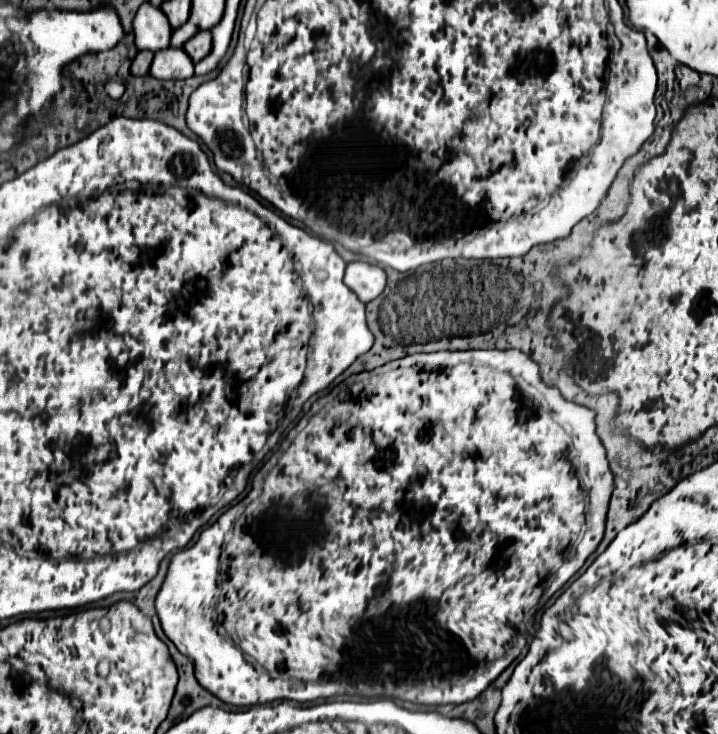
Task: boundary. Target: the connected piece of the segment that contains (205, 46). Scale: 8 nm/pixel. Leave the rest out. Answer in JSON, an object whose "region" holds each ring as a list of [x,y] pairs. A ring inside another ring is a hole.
{"region":[[[197,32],[197,36],[193,36],[193,40],[185,42],[183,50],[191,56],[193,62],[199,62],[211,50],[211,32]]]}

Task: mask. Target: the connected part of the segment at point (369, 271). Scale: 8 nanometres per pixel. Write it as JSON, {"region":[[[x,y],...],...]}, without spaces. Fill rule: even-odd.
{"region":[[[349,262],[343,282],[357,294],[361,302],[367,304],[385,288],[385,272],[369,262]]]}

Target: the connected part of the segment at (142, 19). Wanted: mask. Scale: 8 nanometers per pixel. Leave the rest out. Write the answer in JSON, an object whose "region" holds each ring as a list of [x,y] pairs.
{"region":[[[149,2],[141,4],[141,8],[135,14],[133,20],[133,32],[135,32],[135,46],[139,50],[163,50],[169,46],[171,38],[171,26],[167,22],[167,16],[153,8]]]}

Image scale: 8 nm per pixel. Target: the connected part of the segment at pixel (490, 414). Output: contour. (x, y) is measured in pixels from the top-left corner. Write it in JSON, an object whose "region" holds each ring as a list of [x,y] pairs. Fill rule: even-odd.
{"region":[[[465,350],[465,352],[411,354],[385,364],[381,372],[369,380],[349,384],[331,402],[327,402],[315,416],[311,416],[309,424],[297,434],[297,438],[281,454],[277,466],[271,470],[271,466],[263,465],[252,477],[251,481],[254,483],[247,497],[257,497],[259,495],[257,487],[263,487],[261,496],[267,500],[267,504],[263,504],[263,510],[257,514],[257,518],[251,520],[251,524],[247,524],[241,530],[241,536],[231,538],[231,542],[227,544],[229,560],[221,564],[221,568],[225,568],[223,584],[221,584],[221,572],[217,574],[221,544],[225,534],[233,530],[235,519],[238,519],[246,509],[247,505],[244,504],[246,501],[233,505],[215,524],[203,530],[199,540],[191,548],[179,550],[177,554],[171,556],[167,576],[161,584],[161,590],[155,596],[155,610],[161,620],[161,628],[165,636],[177,646],[177,650],[183,656],[189,656],[195,662],[197,682],[213,696],[221,698],[223,702],[245,707],[273,704],[273,700],[282,702],[295,700],[315,706],[315,704],[323,704],[322,701],[373,702],[387,698],[409,712],[423,712],[426,711],[425,706],[463,704],[477,698],[527,646],[525,637],[517,632],[517,626],[523,622],[525,612],[538,604],[539,598],[543,598],[543,594],[547,592],[549,600],[555,592],[555,586],[559,590],[569,580],[569,576],[573,576],[585,564],[589,554],[601,542],[605,530],[607,504],[613,490],[613,474],[607,464],[605,448],[596,432],[596,412],[583,404],[568,401],[553,386],[545,388],[543,380],[539,378],[541,378],[539,366],[521,350]],[[577,418],[585,420],[583,422],[585,428],[577,428],[575,422]],[[579,532],[585,532],[581,536],[581,544],[575,544],[573,556],[565,560],[567,548],[571,542],[577,540]],[[217,626],[223,626],[229,636],[237,634],[239,638],[233,640],[223,638],[223,632],[219,632]]]}

